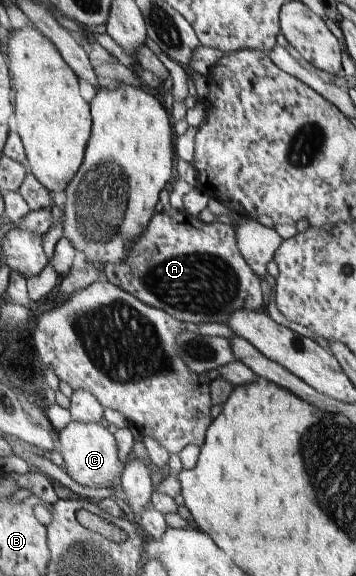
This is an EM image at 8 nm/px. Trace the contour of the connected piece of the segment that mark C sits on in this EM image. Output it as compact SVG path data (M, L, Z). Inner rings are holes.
M72 421L58 435L66 473L80 485L97 489L108 488L109 484L123 473L123 464L117 458L115 438L101 424L81 424Z

